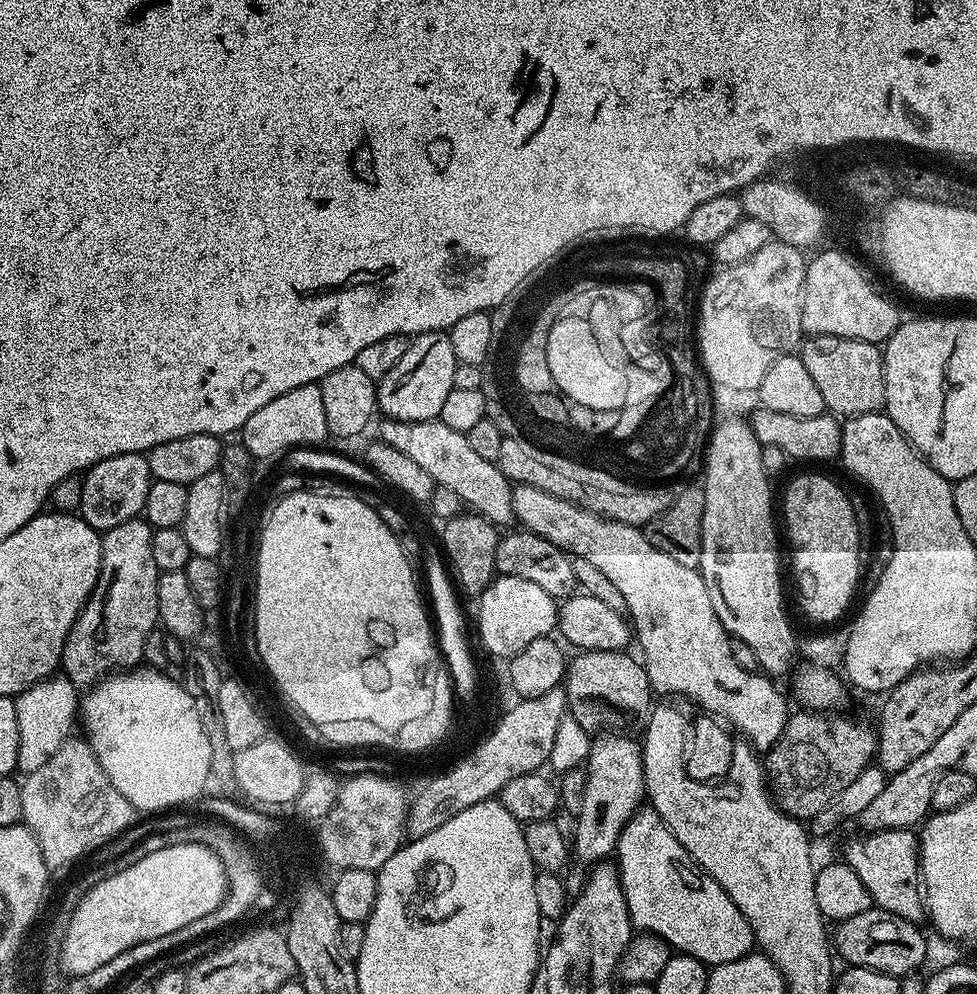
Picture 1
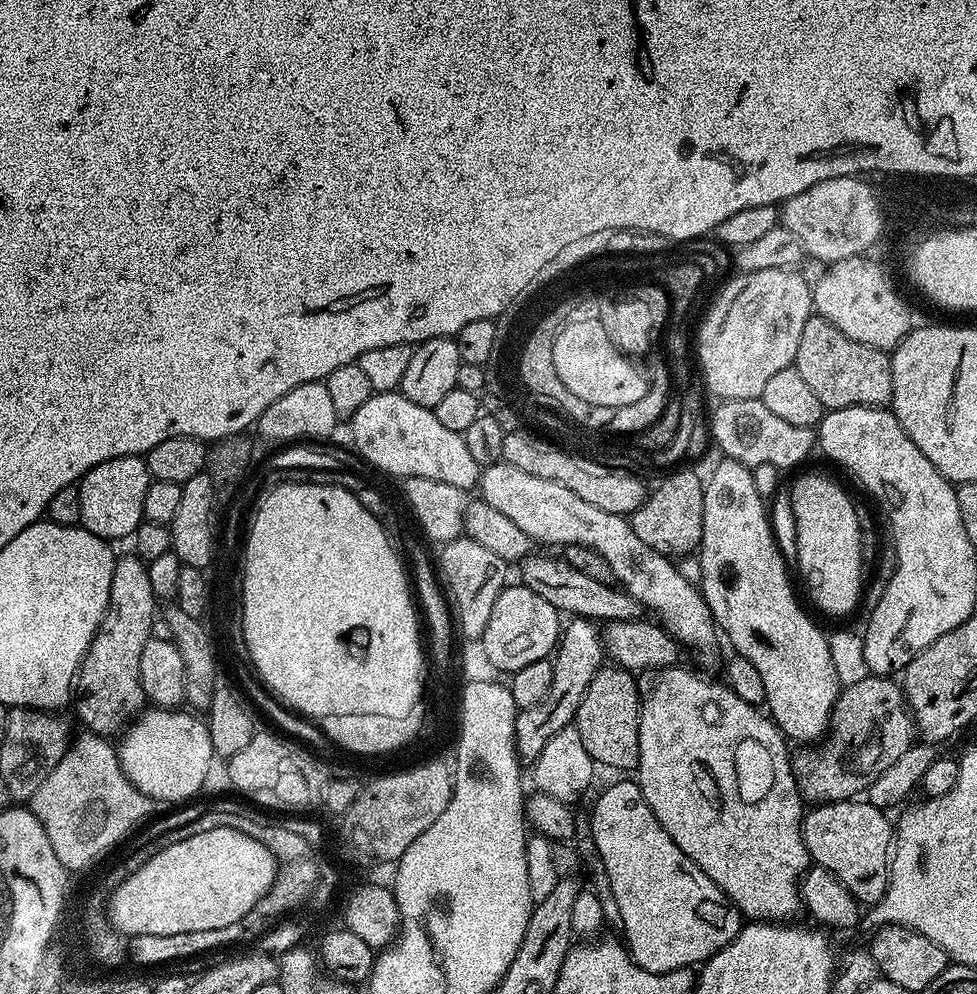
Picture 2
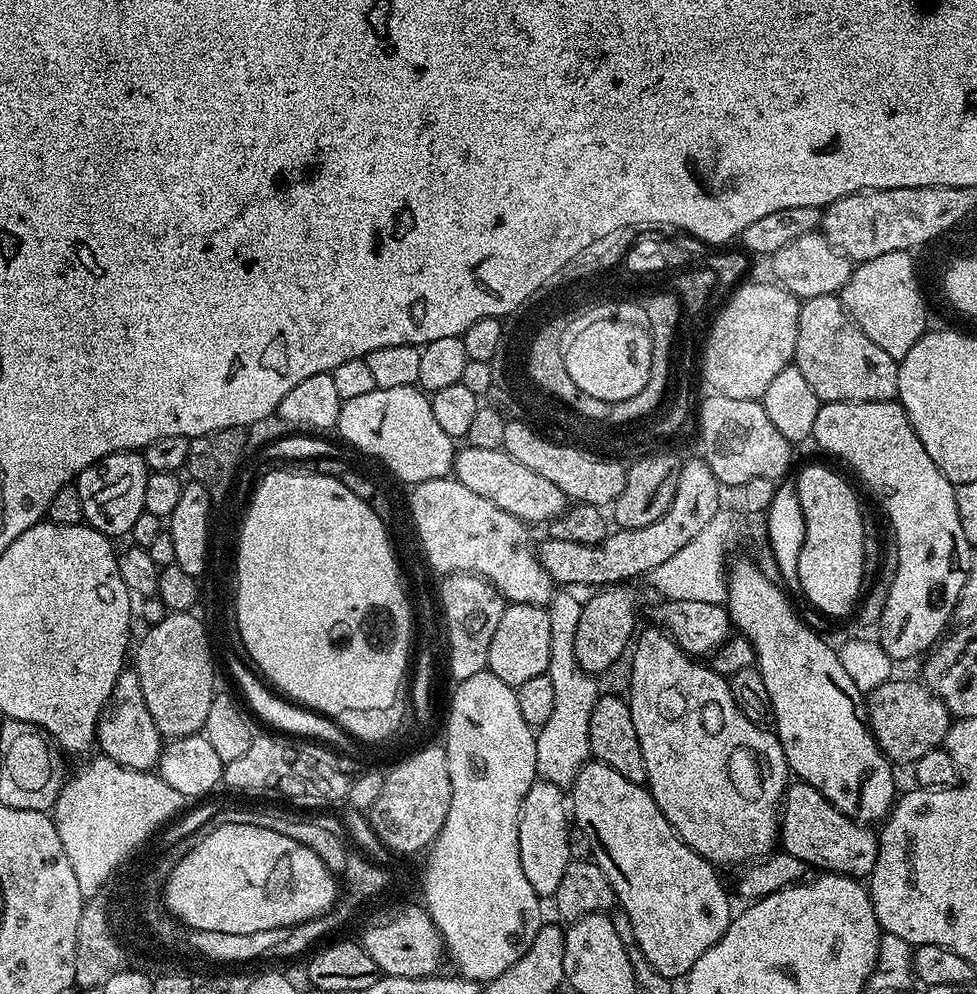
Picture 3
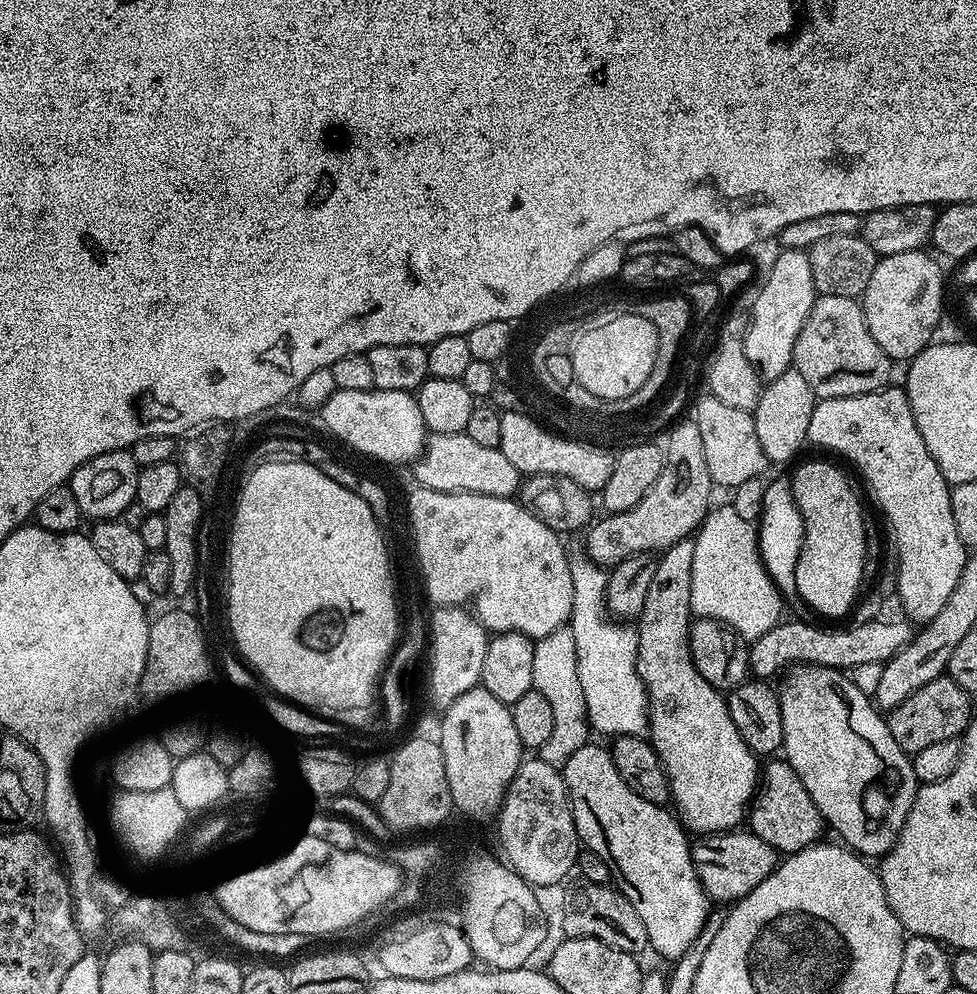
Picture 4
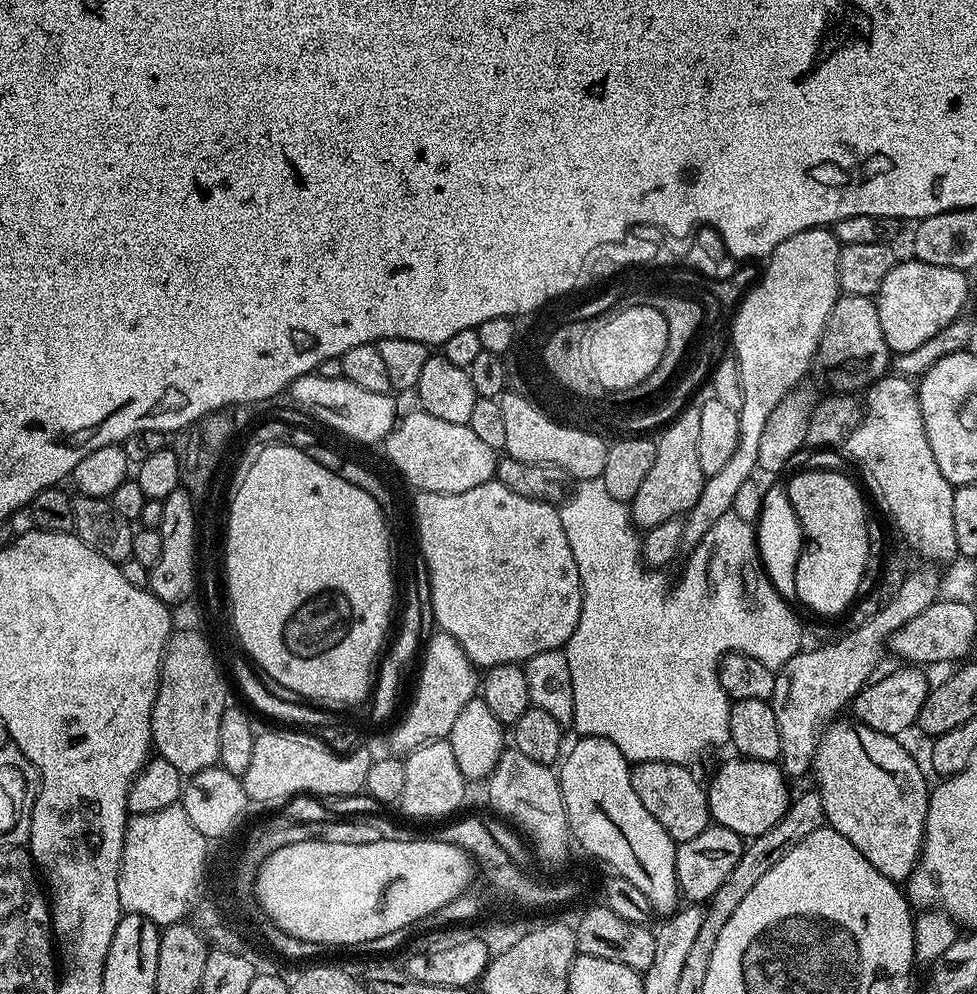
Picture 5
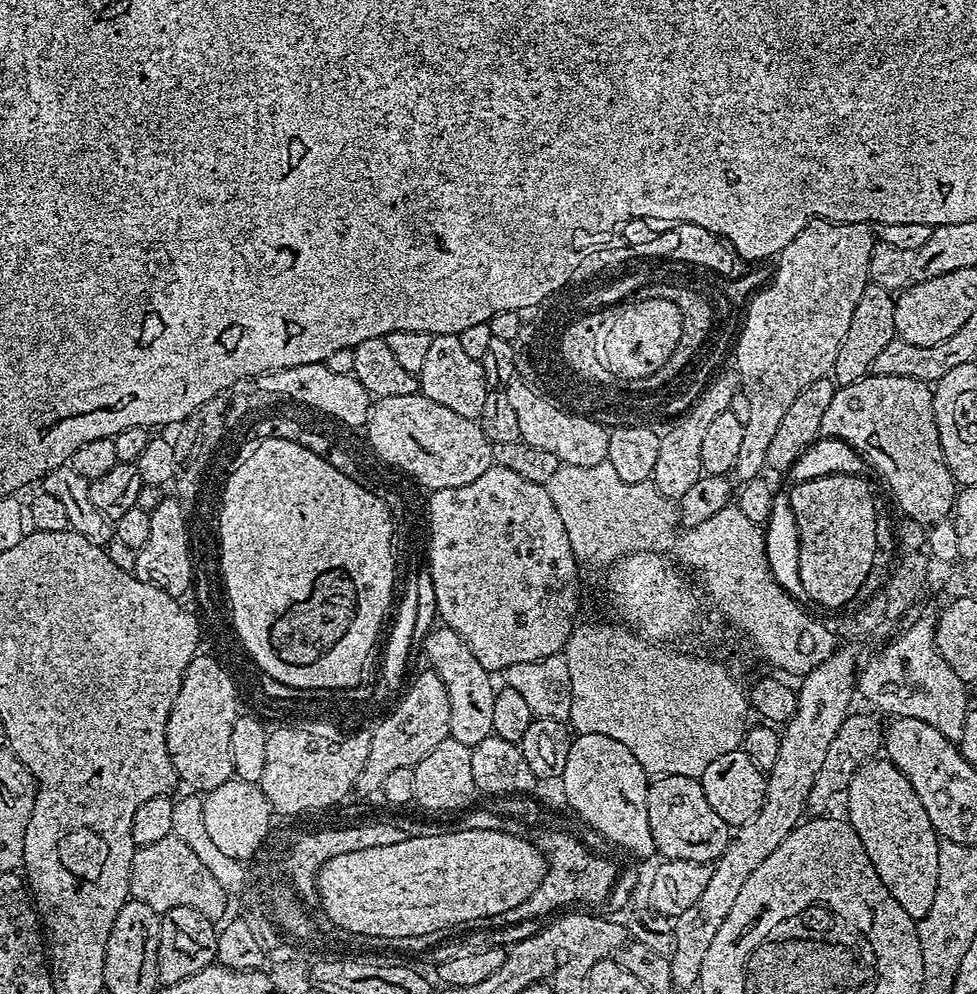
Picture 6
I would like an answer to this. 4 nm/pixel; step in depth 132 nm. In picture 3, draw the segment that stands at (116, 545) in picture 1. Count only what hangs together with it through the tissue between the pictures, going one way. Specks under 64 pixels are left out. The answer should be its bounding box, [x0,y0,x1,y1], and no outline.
[95,670,162,772]

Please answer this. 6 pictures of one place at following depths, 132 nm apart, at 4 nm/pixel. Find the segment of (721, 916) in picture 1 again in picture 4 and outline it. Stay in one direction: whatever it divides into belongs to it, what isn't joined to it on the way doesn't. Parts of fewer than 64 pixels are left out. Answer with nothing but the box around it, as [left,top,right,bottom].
[562,742,710,962]

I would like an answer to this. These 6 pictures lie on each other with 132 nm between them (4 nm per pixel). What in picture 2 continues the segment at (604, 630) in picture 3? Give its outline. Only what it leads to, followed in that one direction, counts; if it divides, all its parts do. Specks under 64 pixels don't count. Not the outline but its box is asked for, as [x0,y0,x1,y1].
[516,618,606,762]

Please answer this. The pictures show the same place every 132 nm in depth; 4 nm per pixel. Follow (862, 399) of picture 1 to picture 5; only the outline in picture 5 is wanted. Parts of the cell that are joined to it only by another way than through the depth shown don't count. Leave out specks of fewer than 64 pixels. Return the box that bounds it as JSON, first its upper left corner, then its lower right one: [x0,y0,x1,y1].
[814,295,890,394]

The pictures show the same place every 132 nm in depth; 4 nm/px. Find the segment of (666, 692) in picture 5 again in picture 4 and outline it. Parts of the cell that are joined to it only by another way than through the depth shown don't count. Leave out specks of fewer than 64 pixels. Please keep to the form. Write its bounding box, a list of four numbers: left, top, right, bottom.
[568,506,786,738]

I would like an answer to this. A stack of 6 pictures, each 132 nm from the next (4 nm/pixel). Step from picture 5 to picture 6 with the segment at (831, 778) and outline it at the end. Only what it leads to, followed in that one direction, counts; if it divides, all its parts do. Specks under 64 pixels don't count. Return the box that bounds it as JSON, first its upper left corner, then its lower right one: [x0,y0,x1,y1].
[846,758,941,921]

